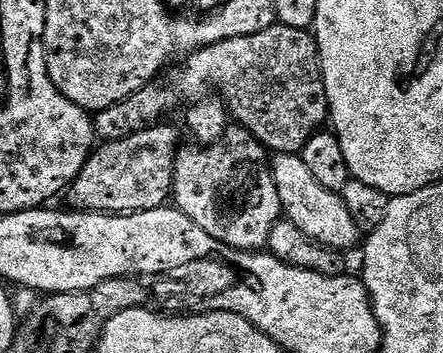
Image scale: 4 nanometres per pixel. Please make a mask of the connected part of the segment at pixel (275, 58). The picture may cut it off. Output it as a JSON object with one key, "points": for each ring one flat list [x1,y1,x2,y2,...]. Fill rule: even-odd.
{"points":[[275,25,264,29,264,33,252,33,248,37,221,39,216,45,203,47,200,51,191,51,185,56,183,67,171,70,170,83,155,81,140,89,132,97,97,112,94,129,99,140,111,143,132,133,142,131,145,127,157,124,169,111,177,109,181,103,193,105,200,99,207,98,217,87,226,90,225,102,233,122,259,139,271,152,280,155,297,155,304,145,320,130,327,126,330,118,330,106,324,89,322,76,322,58,318,55,318,41,310,31,301,31,291,27]]}

